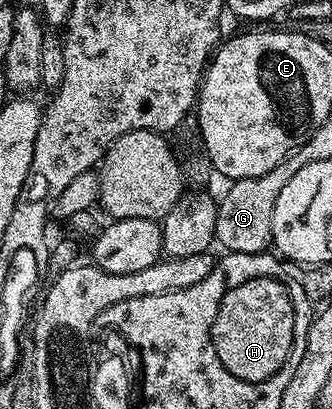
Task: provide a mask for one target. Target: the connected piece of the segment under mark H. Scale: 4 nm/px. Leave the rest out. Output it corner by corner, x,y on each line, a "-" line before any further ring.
255,277
228,290
212,322
212,344
227,372
247,383
265,382
283,366
294,340
297,311
281,281

